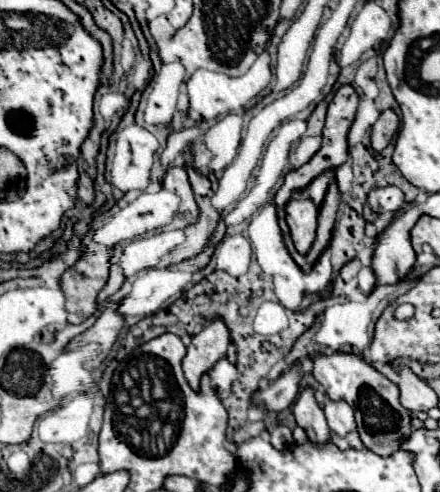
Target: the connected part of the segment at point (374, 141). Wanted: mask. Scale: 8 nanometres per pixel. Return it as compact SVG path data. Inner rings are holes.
M383 110L379 120L371 128L371 146L373 146L373 150L381 152L391 142L397 128L399 128L397 114L393 110Z

